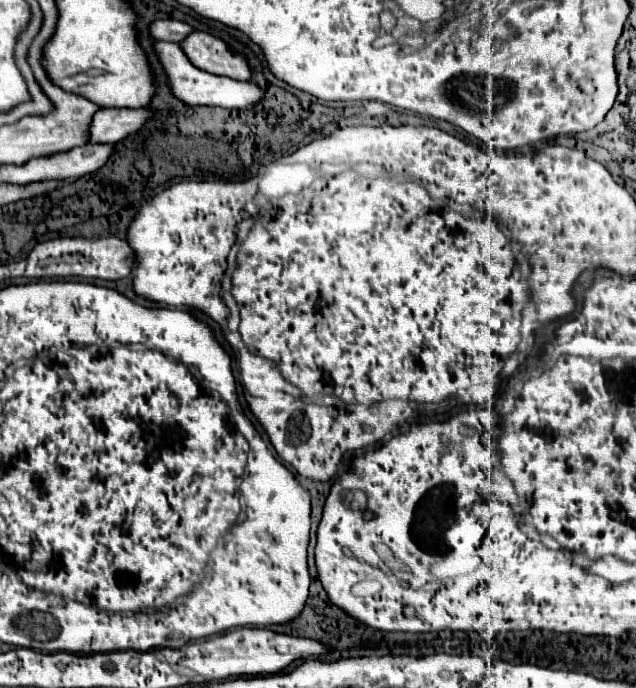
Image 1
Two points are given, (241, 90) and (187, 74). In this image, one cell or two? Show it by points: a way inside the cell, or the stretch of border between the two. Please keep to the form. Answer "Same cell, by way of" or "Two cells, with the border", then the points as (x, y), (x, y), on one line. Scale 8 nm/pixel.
Same cell, by way of (190, 74)

